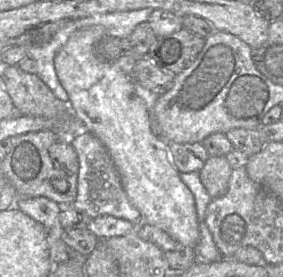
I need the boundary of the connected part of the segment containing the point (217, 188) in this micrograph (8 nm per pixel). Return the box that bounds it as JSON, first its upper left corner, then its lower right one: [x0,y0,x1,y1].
[200,156,232,199]

